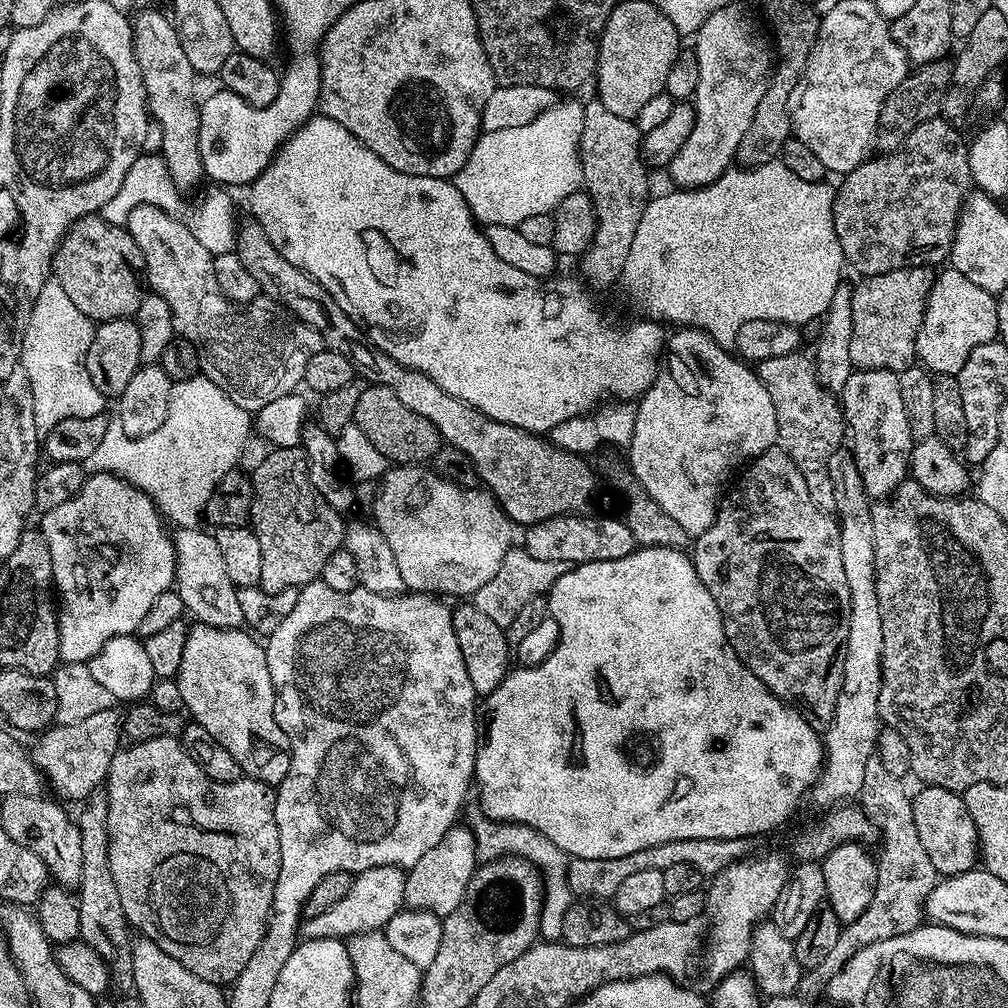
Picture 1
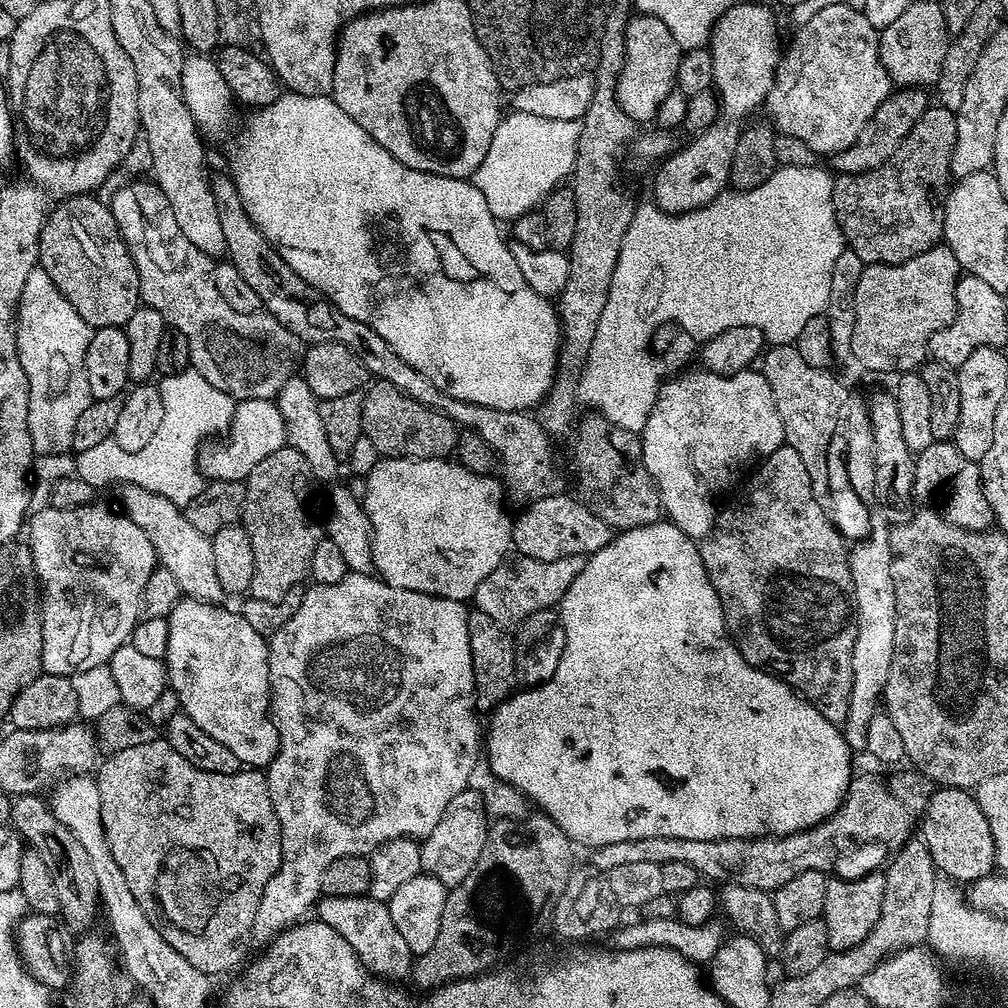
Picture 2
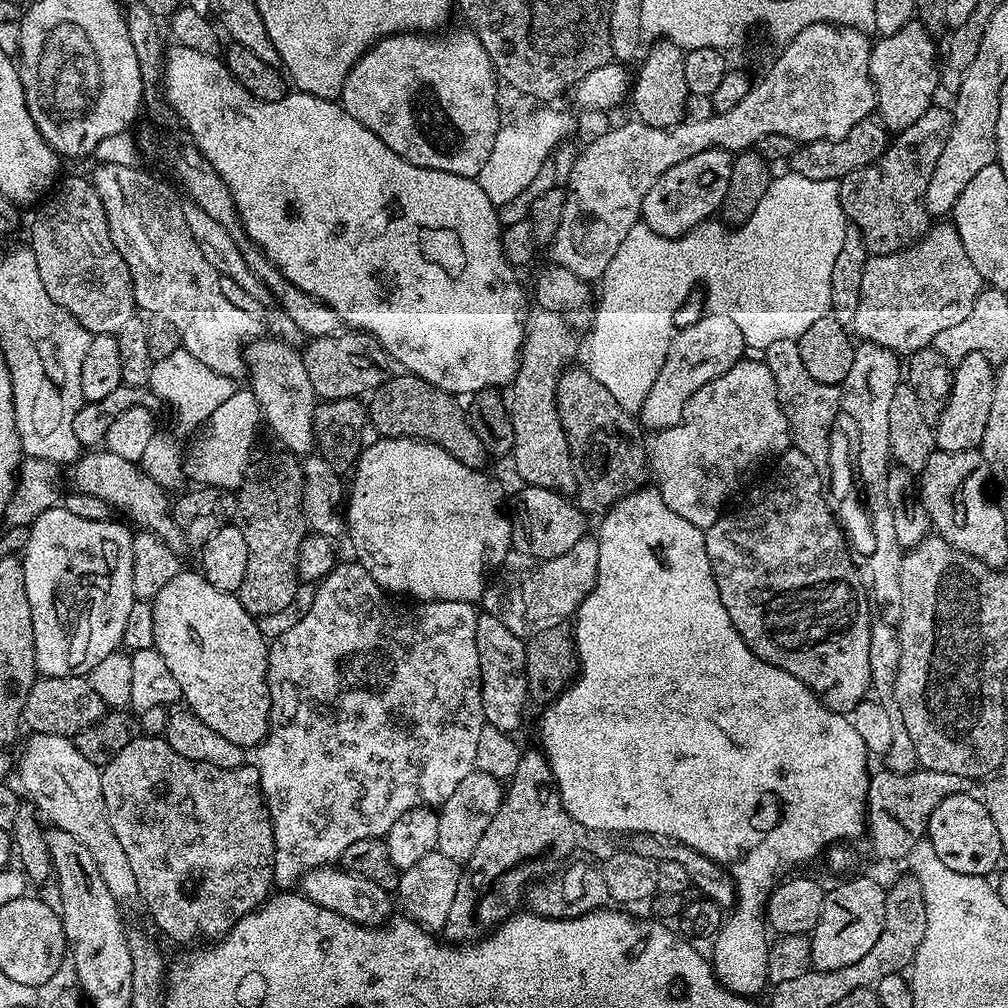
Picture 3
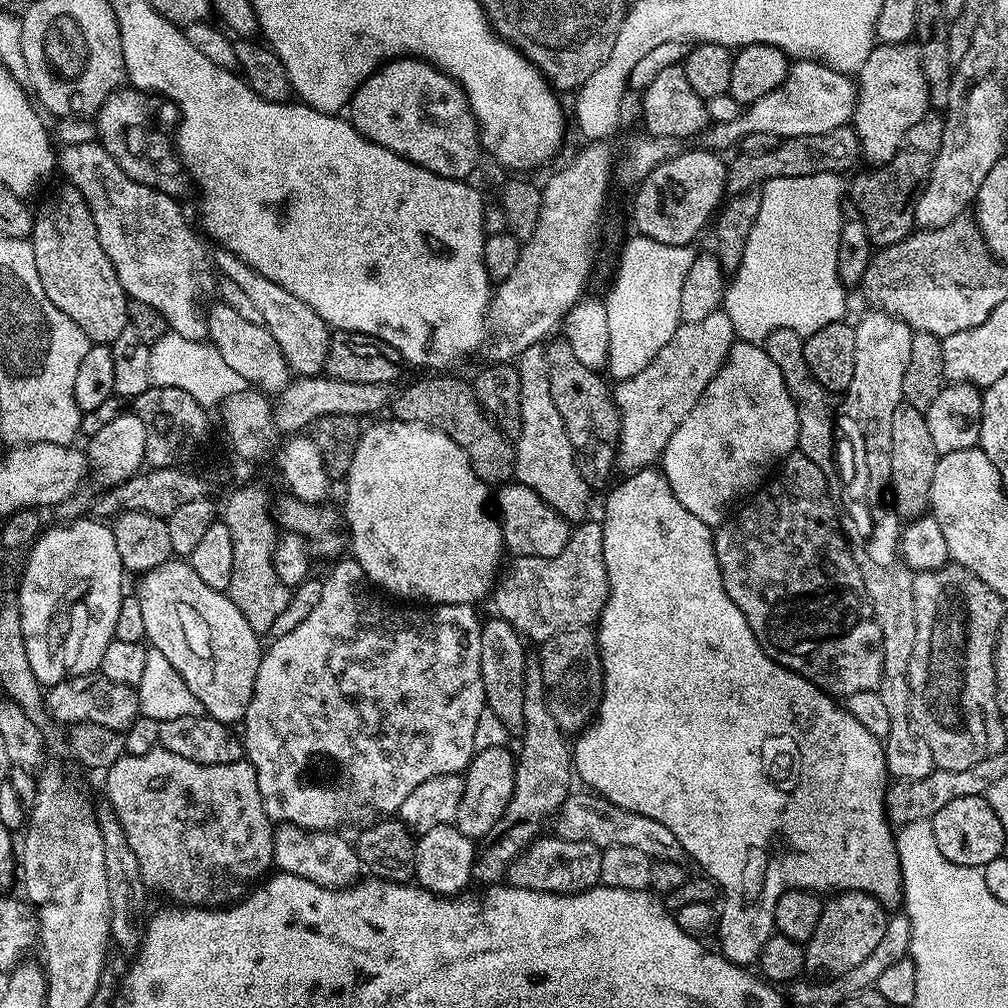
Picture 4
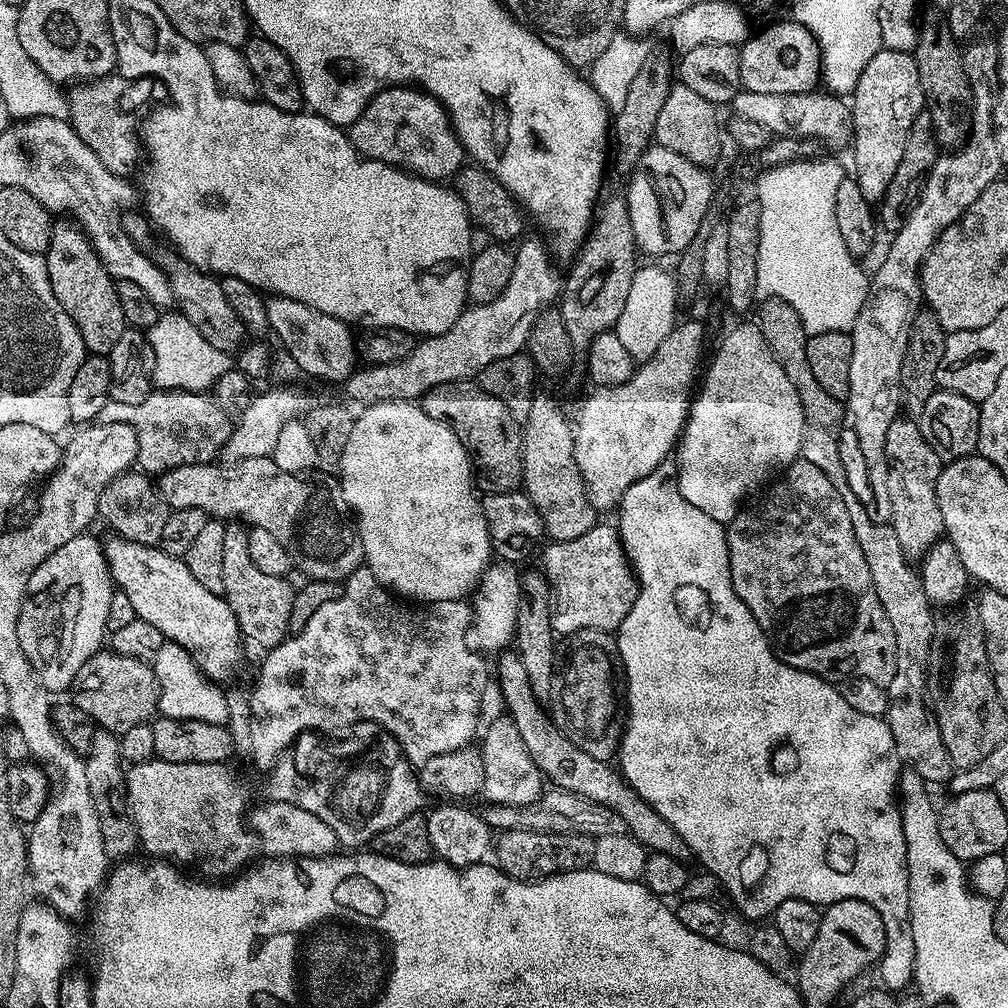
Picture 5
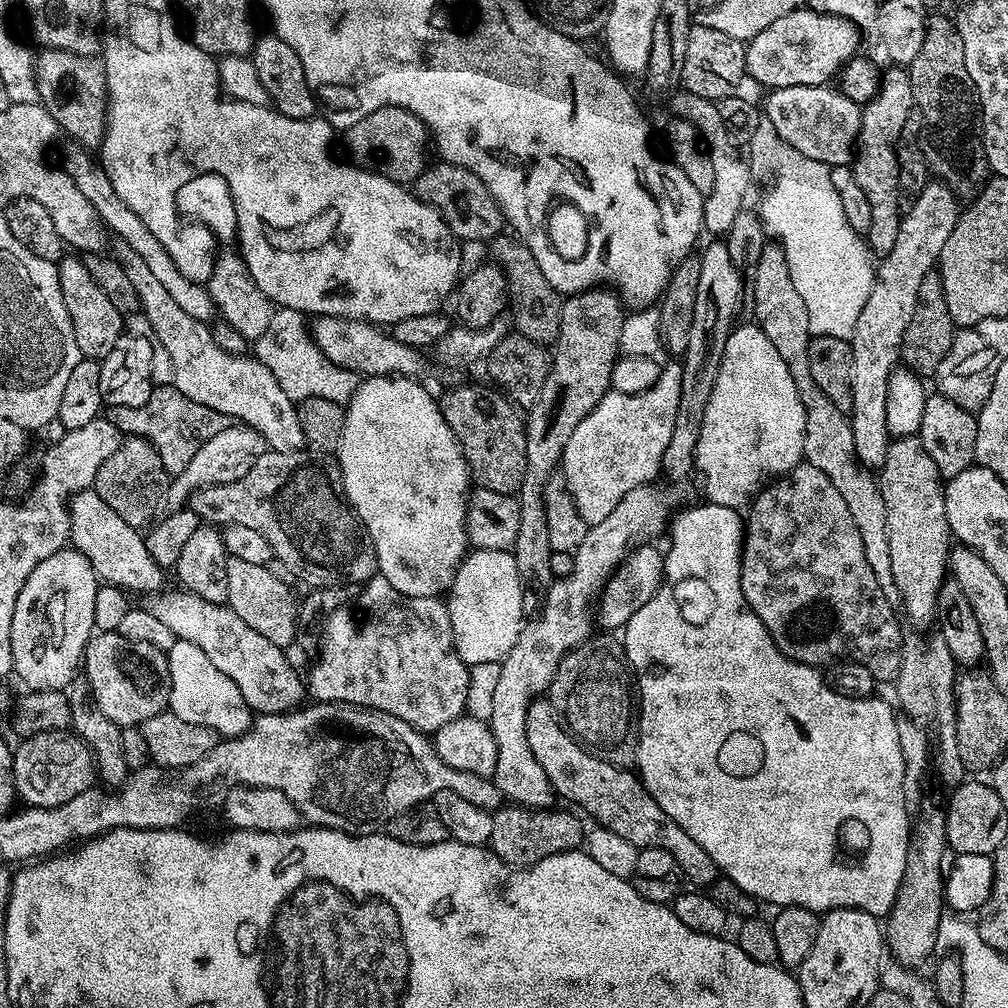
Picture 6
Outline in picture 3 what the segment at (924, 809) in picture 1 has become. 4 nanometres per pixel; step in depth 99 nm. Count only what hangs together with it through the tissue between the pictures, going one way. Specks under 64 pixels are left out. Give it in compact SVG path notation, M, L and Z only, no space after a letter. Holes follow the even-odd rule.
M965 790L950 794L950 798L942 798L942 802L934 806L928 819L926 838L934 846L934 854L938 854L942 866L958 870L958 874L988 878L1005 855L1002 838L998 838L998 830L990 819L990 810L986 810L983 799L979 795L971 796L970 792Z

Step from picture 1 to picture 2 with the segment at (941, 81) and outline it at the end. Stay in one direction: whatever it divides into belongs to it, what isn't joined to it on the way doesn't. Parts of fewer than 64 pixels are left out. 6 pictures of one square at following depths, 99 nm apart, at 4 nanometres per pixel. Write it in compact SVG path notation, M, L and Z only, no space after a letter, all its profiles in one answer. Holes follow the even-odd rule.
M912 86L907 90L900 90L889 95L887 100L880 103L878 110L874 110L870 122L866 122L866 126L862 126L862 134L858 134L855 142L846 146L846 150L831 153L831 171L842 176L862 174L866 170L874 170L878 166L882 166L882 162L888 161L894 154L894 150L898 150L898 146L902 146L902 142L906 138L906 134L910 134L914 122L918 122L918 118L922 118L924 111L929 108L930 100L924 92L927 91L923 87Z

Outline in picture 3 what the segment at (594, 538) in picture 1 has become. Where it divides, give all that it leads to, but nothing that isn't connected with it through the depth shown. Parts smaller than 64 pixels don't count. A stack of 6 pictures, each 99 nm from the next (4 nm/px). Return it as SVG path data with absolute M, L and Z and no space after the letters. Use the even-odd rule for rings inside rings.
M521 487L516 501L510 504L510 519L512 522L512 546L515 551L526 554L535 560L549 560L566 554L589 531L585 513L565 493L546 490L545 488Z

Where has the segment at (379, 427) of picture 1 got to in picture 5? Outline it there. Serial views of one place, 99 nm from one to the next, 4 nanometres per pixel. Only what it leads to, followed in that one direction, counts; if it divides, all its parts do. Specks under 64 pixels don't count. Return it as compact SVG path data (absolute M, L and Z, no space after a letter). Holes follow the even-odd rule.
M459 380L434 386L422 398L422 407L430 418L438 418L454 430L474 461L474 483L481 493L515 492L524 478L524 437L521 425L490 394L471 380Z

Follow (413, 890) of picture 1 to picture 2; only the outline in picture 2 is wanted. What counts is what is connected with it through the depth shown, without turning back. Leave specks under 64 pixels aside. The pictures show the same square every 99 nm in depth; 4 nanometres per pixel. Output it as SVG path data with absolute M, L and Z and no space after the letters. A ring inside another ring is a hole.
M465 788L450 801L450 806L446 806L438 826L434 826L429 836L423 837L420 844L421 869L427 875L441 880L445 886L461 884L466 874L470 874L474 862L478 862L478 854L482 854L489 831L490 817L484 800L473 788Z

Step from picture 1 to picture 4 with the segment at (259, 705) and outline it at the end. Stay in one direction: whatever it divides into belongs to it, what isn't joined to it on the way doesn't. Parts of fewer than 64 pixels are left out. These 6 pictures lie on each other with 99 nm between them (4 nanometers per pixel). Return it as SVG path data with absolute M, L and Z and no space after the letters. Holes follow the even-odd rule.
M170 559L162 566L143 573L139 580L140 585L134 588L134 594L142 604L147 643L166 654L166 662L170 662L170 666L182 674L182 682L190 686L190 694L202 702L207 715L229 726L239 725L254 694L254 682L262 655L261 637L250 626L250 622L242 618L242 610L234 606L232 599L227 594L206 586L206 582L194 574L191 563L183 559Z

